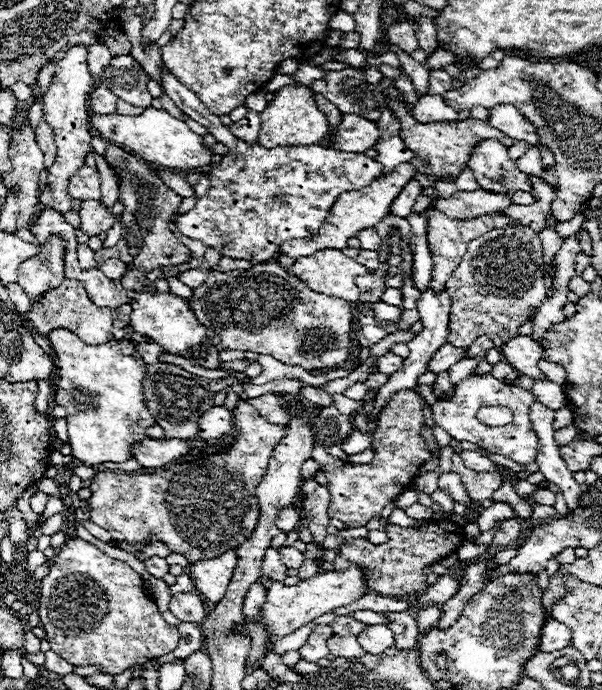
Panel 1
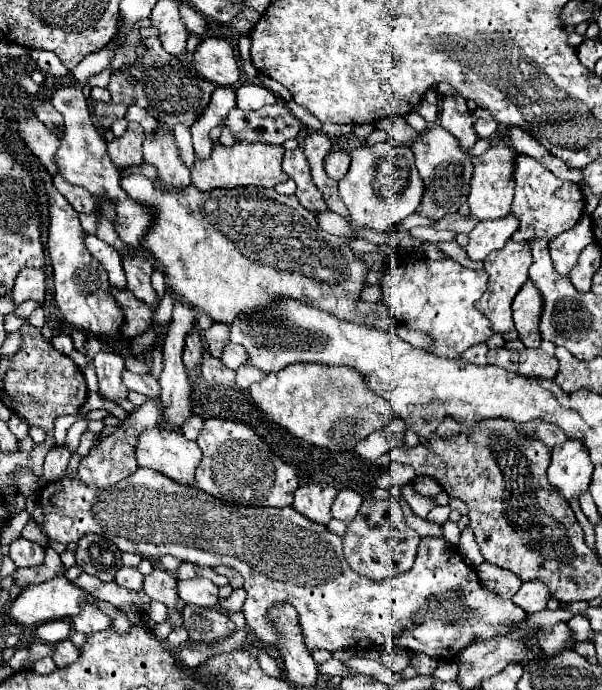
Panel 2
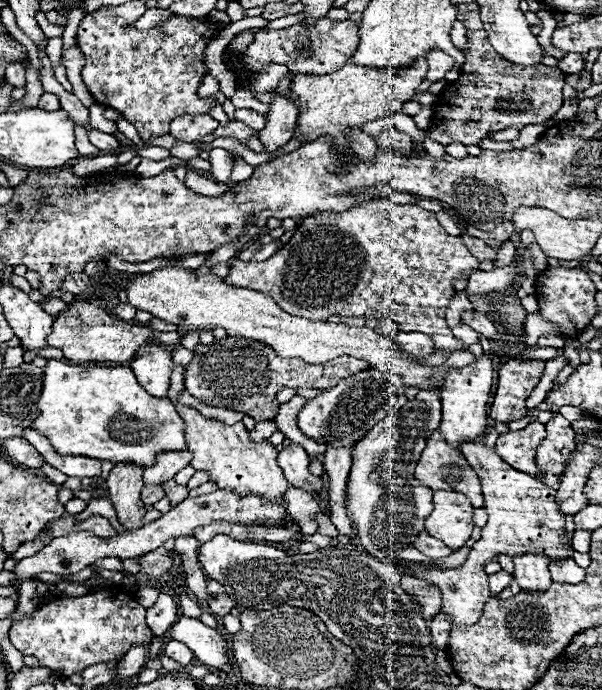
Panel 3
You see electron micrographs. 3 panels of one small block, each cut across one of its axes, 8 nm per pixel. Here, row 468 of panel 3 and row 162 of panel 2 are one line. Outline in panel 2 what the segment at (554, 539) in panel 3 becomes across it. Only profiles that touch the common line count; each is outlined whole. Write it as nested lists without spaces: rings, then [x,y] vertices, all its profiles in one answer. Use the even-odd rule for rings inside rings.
[[[492,144],[482,156],[472,158],[474,162],[474,178],[468,194],[468,204],[472,216],[478,220],[496,220],[510,214],[512,198],[514,198],[514,158],[518,154],[506,144]]]

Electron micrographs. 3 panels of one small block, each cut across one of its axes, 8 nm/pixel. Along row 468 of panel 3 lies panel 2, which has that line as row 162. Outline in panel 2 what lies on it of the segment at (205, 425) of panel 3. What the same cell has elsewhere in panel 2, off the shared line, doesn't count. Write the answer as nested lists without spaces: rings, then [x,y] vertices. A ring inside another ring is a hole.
[[[214,142],[210,160],[196,160],[192,168],[192,184],[202,192],[214,188],[236,188],[236,186],[272,188],[288,180],[288,174],[282,170],[282,156],[284,156],[284,148],[280,146],[266,146],[260,142],[254,144],[238,142],[234,146],[220,146],[218,142]]]

